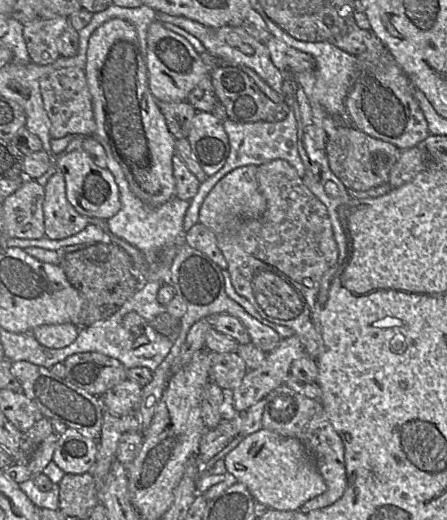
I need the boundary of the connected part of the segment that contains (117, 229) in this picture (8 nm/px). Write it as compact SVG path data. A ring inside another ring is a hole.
M97 133L91 136L68 134L63 138L52 138L50 141L50 145L53 154L63 154L69 142L77 136L81 136L83 138L92 137L103 146L106 152L107 169L115 177L119 189L121 209L116 215L106 220L106 226L112 235L129 242L142 252L159 252L164 248L168 247L177 247L180 249L184 244L186 244L183 222L190 201L172 198L164 204L160 205L159 207L155 208L149 207L144 204L139 198L137 198L133 194L121 165L114 158L107 142Z

